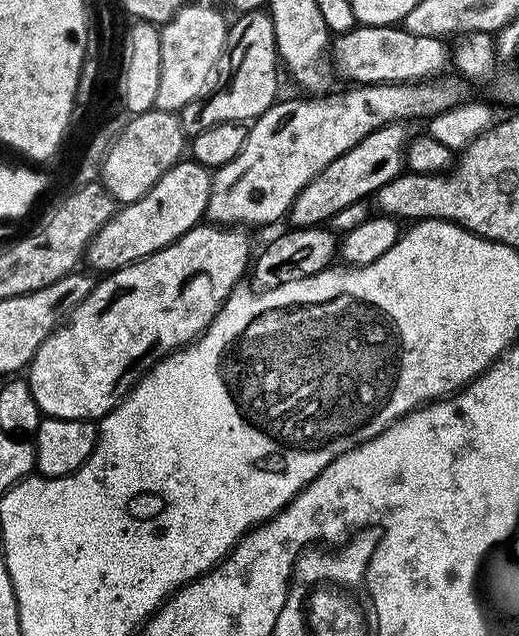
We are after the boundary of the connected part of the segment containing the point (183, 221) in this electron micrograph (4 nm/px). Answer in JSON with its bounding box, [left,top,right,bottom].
[86,160,212,274]

